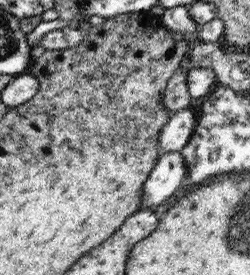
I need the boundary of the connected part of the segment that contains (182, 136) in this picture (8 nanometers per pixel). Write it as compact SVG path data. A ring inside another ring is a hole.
M186 108L171 115L158 138L160 154L181 151L188 144L190 136L194 134L198 116L199 114L196 114L192 108Z

